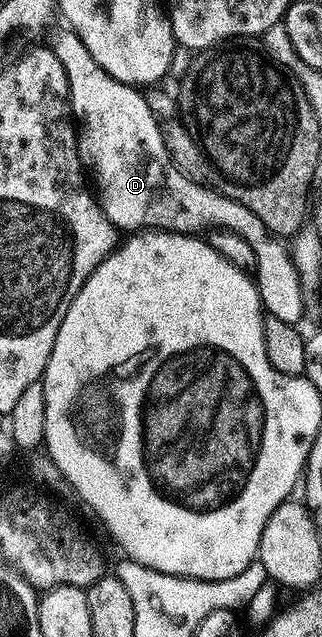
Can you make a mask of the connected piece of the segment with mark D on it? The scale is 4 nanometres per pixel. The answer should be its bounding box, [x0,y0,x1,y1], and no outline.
[49,30,304,324]

